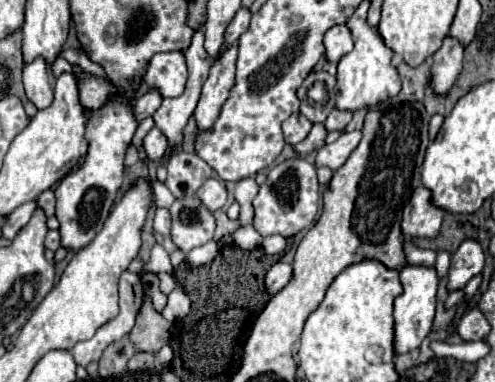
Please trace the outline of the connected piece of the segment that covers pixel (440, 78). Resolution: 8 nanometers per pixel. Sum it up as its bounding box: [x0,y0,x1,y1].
[430,38,464,96]

